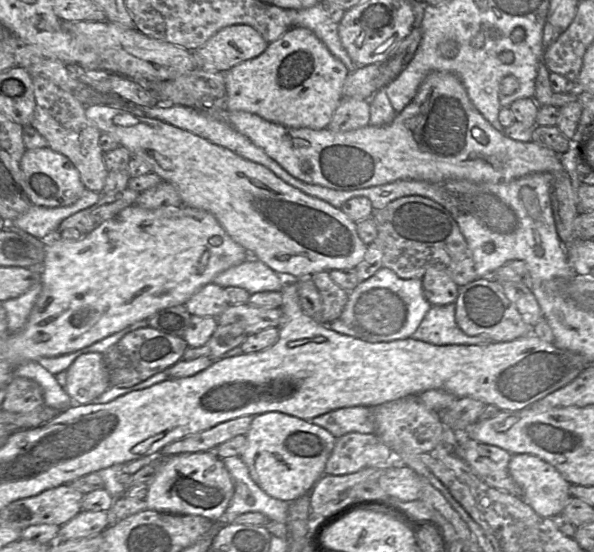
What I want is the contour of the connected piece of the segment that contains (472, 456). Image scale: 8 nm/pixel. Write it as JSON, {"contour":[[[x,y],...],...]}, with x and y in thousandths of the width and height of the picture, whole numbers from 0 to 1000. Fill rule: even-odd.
{"contour":[[[776,792],[781,833],[825,882],[879,902],[875,880],[860,864],[855,842],[862,822],[840,810]]]}

